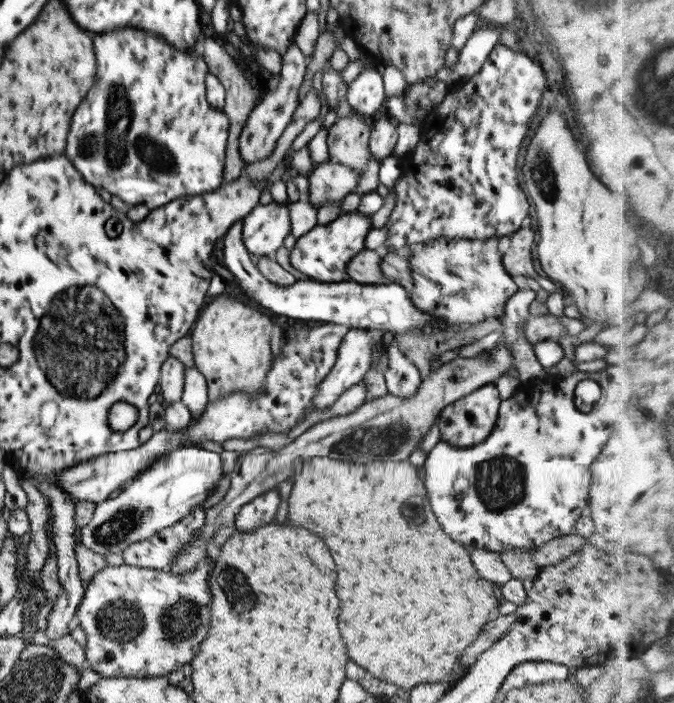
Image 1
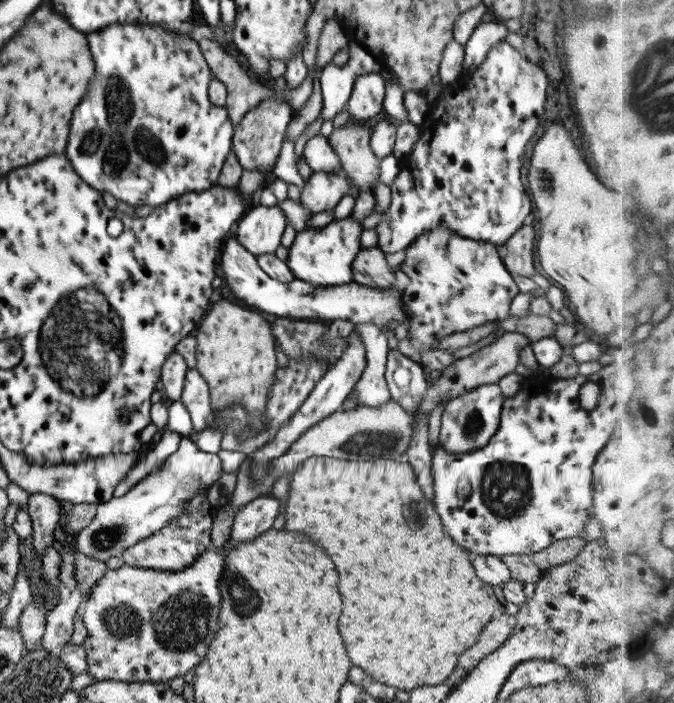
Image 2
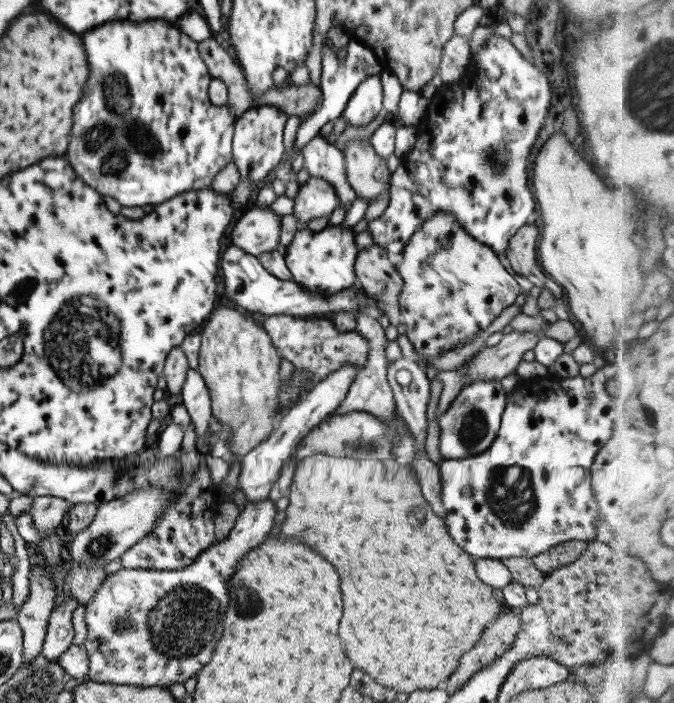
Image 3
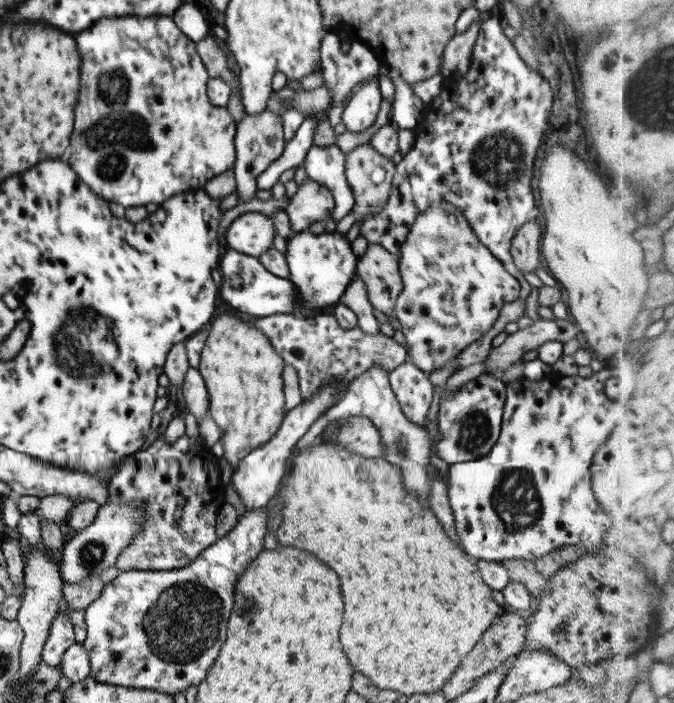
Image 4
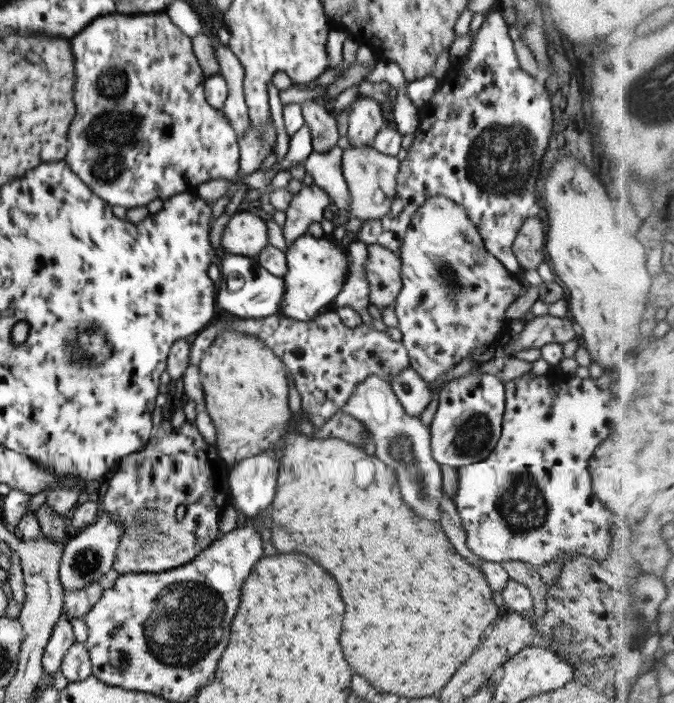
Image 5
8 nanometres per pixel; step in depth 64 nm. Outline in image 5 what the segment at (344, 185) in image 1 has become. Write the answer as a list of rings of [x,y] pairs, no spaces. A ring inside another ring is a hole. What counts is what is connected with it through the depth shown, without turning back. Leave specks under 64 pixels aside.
[[[315,183],[302,185],[295,194],[292,194],[284,211],[285,222],[282,227],[287,244],[305,234],[311,222],[319,223],[322,217],[327,216],[329,203],[329,196],[319,186],[315,186]]]

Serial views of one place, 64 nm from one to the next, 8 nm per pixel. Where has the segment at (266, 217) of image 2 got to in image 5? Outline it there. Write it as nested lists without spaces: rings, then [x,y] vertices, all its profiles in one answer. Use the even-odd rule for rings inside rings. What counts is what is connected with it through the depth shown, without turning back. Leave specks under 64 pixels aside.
[[[241,210],[228,218],[220,233],[221,254],[254,257],[267,244],[262,214]]]

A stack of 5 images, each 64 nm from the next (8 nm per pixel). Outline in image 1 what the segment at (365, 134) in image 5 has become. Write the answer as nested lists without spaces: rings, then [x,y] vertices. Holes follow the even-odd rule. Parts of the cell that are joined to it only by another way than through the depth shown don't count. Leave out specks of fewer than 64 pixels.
[[[365,69],[348,84],[345,96],[351,107],[351,113],[372,117],[387,99],[383,89],[381,75],[376,69]]]

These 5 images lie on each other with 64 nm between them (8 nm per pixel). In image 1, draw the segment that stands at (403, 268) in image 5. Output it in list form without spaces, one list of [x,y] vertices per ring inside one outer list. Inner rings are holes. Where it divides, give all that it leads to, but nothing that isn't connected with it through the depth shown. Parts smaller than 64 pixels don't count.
[[[441,236],[425,241],[419,252],[409,255],[409,274],[413,282],[407,287],[406,296],[417,310],[431,316],[431,323],[421,331],[438,333],[460,329],[503,314],[505,302],[518,289],[512,276],[503,269],[502,245],[497,238],[463,240]]]

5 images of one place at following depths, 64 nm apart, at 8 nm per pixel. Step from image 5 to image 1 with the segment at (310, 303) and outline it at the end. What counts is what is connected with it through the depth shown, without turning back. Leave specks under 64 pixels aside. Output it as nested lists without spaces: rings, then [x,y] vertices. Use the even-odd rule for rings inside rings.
[[[357,211],[341,213],[335,220],[325,225],[316,225],[295,239],[295,245],[289,252],[290,265],[317,282],[343,282],[345,264],[352,256],[364,249],[365,236],[370,228],[371,215],[365,216]]]

